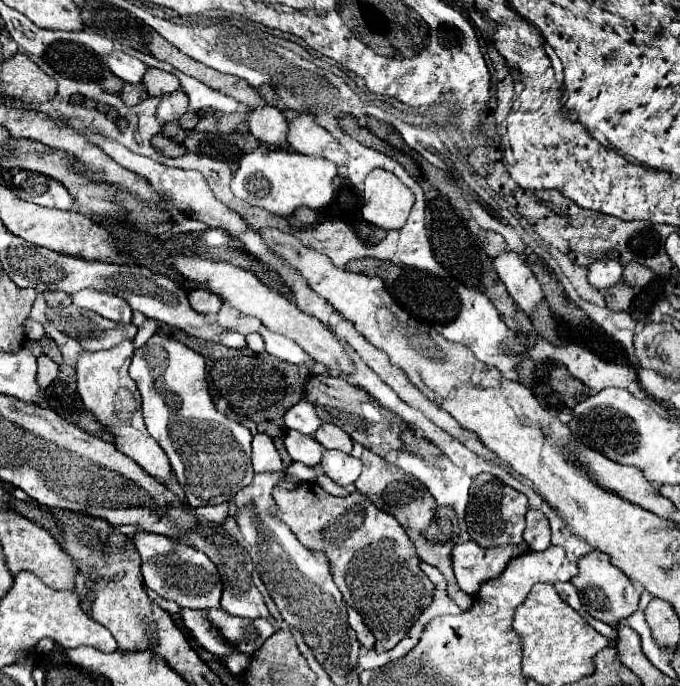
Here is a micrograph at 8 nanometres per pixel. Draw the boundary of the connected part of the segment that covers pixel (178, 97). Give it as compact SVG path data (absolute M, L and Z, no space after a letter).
M175 90L175 92L171 92L171 94L161 96L159 106L157 106L157 112L155 112L157 120L159 120L161 124L179 120L179 116L187 112L187 102L189 102L189 100L187 100L187 94L185 94L183 90Z

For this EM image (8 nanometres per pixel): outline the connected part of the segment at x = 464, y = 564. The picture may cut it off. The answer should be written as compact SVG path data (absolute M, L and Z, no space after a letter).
M469 540L453 548L453 570L459 588L471 596L479 592L479 586L495 580L507 568L509 560L519 556L525 548L519 544L505 544L499 548L481 548Z

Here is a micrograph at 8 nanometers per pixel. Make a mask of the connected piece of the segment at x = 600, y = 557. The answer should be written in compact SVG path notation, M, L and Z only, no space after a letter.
M593 550L591 554L583 556L579 562L579 574L571 580L571 584L579 590L579 598L583 602L583 610L587 610L593 618L617 628L617 624L629 618L639 608L639 592L631 584L631 580L611 564L605 552Z

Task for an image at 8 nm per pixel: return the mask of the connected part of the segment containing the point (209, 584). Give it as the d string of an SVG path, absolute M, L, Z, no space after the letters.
M139 532L133 536L135 548L141 554L143 566L143 578L145 586L153 592L157 592L165 600L177 602L181 608L195 608L195 610L207 610L207 608L219 608L223 584L221 576L215 568L215 564L193 546L187 546L183 542L173 542L167 536L161 534L147 534Z

